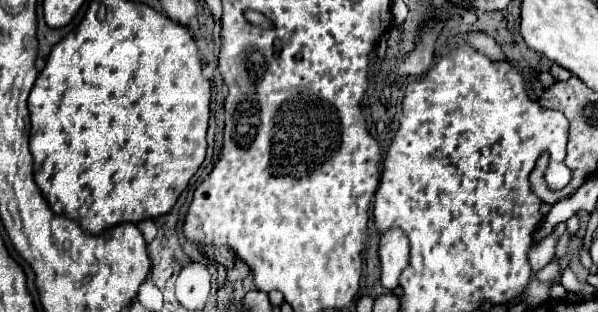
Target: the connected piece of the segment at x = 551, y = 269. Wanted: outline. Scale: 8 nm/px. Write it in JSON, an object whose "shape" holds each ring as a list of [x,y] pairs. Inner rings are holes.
{"shape":[[[552,261],[536,274],[536,278],[542,282],[552,281],[561,276],[560,265],[558,261]]]}

